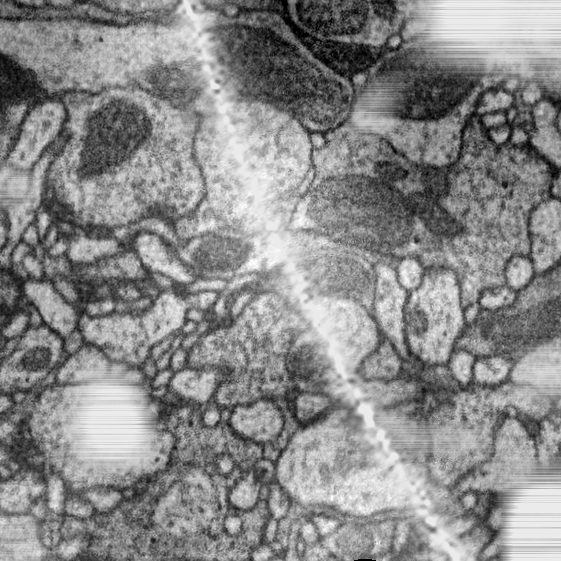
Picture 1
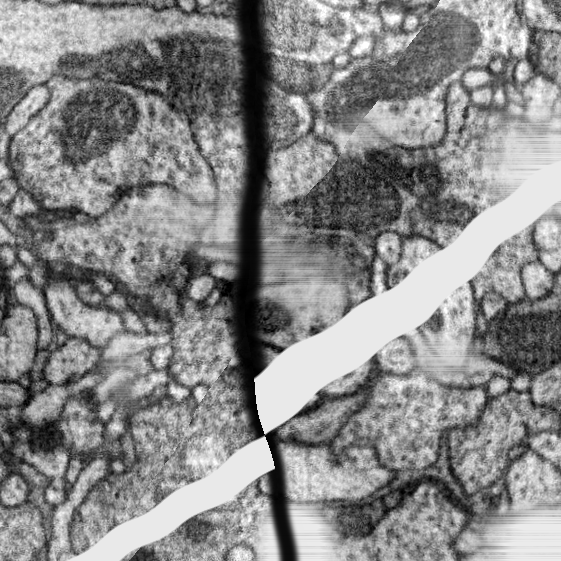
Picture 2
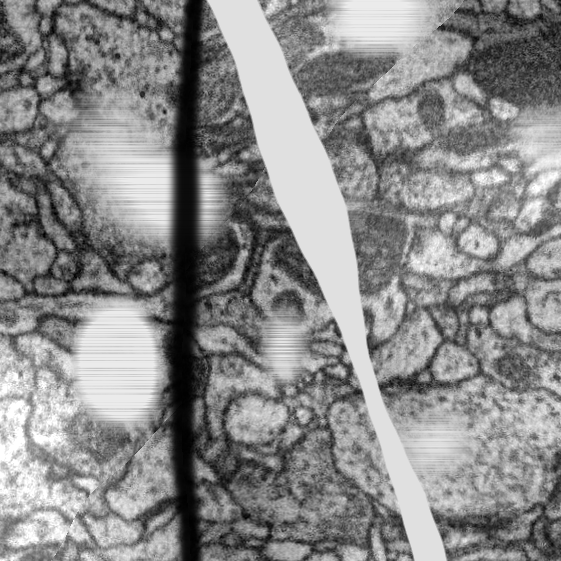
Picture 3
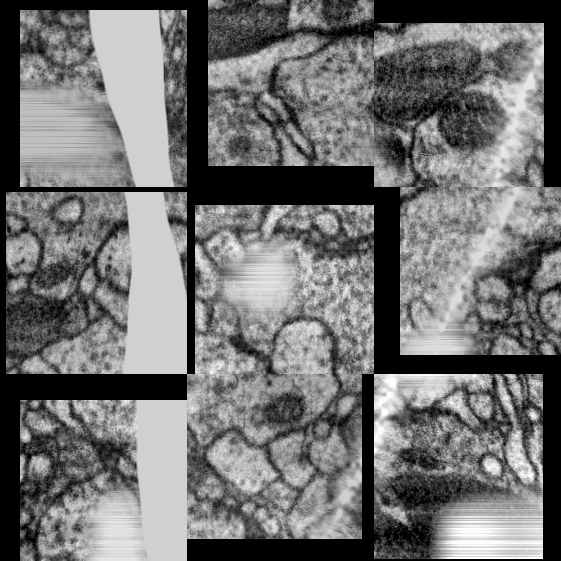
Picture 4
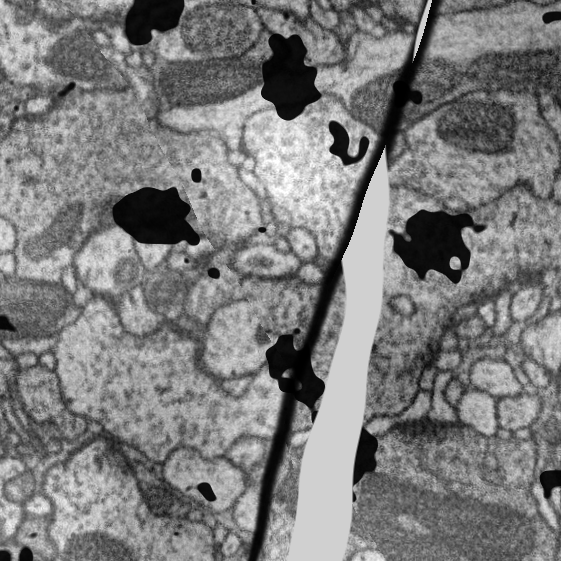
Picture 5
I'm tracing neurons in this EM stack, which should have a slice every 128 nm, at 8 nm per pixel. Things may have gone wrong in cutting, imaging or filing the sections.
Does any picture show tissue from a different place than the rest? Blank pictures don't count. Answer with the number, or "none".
none

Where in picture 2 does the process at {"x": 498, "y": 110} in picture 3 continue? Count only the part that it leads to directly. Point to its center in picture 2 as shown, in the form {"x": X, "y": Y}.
{"x": 30, "y": 106}

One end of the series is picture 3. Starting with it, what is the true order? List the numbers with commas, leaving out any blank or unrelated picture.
3, 1, 2, 5, 4

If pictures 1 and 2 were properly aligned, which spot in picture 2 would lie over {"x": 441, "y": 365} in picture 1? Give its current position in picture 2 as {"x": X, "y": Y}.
{"x": 459, "y": 378}

